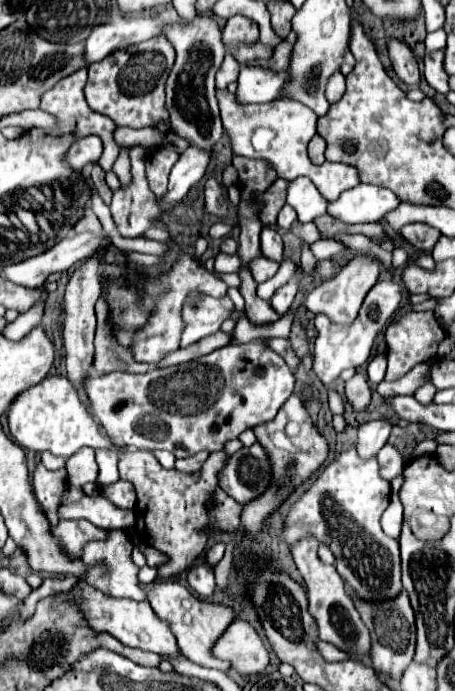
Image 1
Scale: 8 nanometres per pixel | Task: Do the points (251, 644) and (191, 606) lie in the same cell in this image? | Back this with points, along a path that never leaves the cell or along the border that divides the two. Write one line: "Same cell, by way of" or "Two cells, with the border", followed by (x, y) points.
Two cells, with the border (232, 671), (231, 664), (228, 661), (213, 657), (212, 648), (216, 644), (217, 639), (225, 632), (225, 629), (228, 629), (229, 625), (236, 619)

